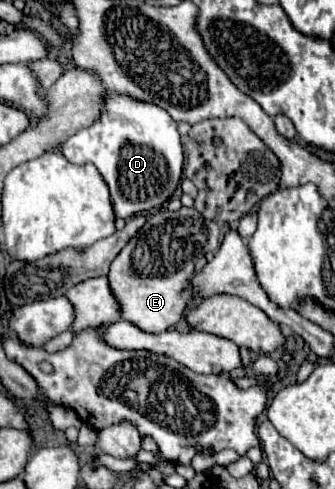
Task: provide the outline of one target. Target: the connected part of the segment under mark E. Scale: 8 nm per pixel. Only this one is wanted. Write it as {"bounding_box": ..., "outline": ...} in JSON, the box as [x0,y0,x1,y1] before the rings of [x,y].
{"bounding_box":[109,206,219,332],"outline":[[[181,206],[177,212],[159,210],[127,242],[111,264],[109,284],[121,306],[121,318],[145,332],[175,328],[189,304],[195,262],[219,248],[219,226],[195,208]]]}

